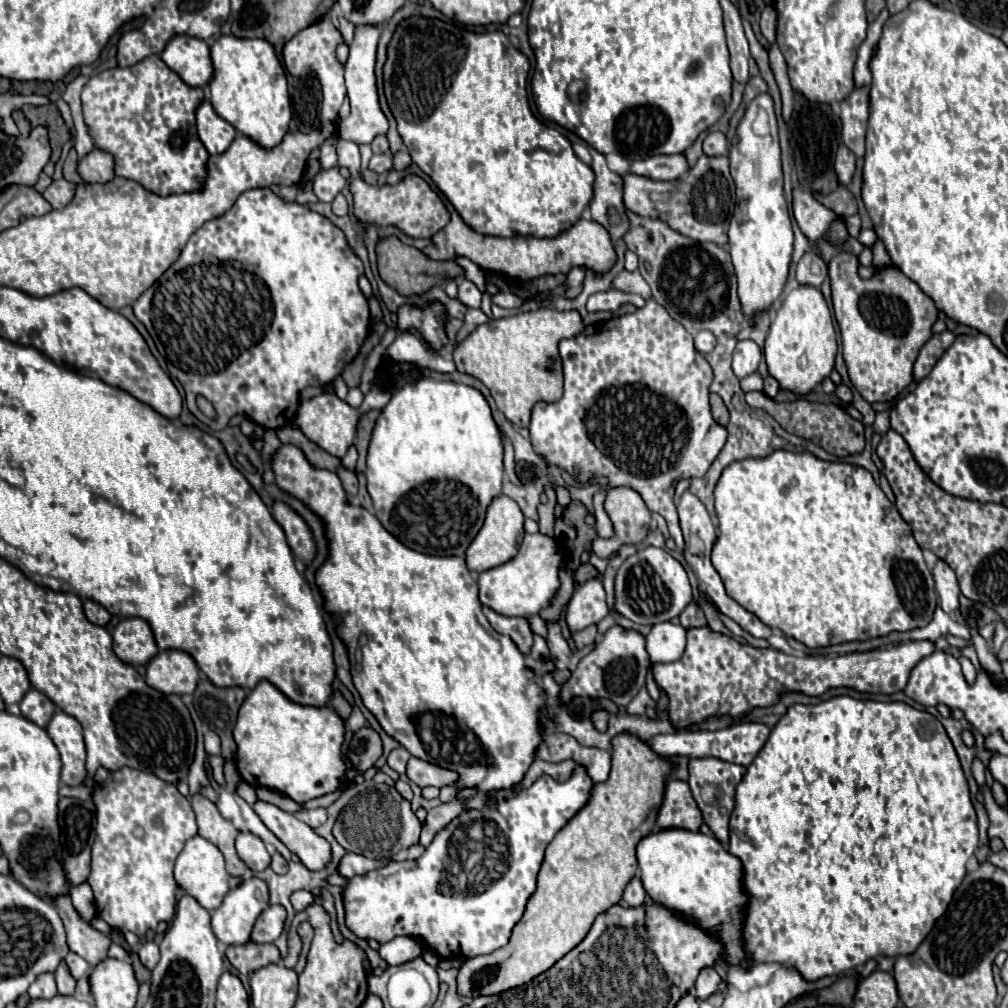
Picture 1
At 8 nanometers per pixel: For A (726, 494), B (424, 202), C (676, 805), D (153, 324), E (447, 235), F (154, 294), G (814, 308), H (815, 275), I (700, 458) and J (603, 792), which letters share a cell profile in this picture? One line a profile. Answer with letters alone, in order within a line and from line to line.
A
B
C
D F
E
G
H
I
J

